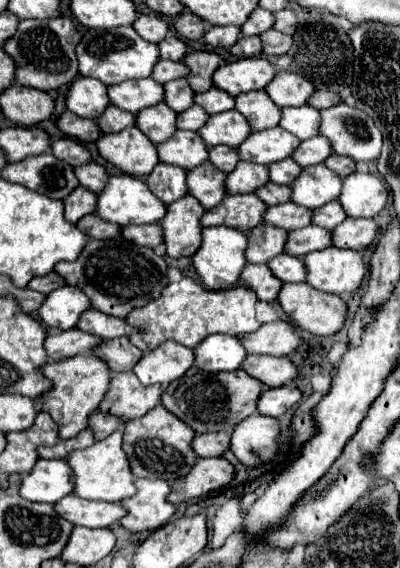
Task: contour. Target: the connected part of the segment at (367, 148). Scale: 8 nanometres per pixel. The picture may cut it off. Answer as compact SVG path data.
M338 104L328 110L320 110L320 114L320 134L332 140L336 154L352 156L356 162L376 160L380 156L382 134L366 112Z

